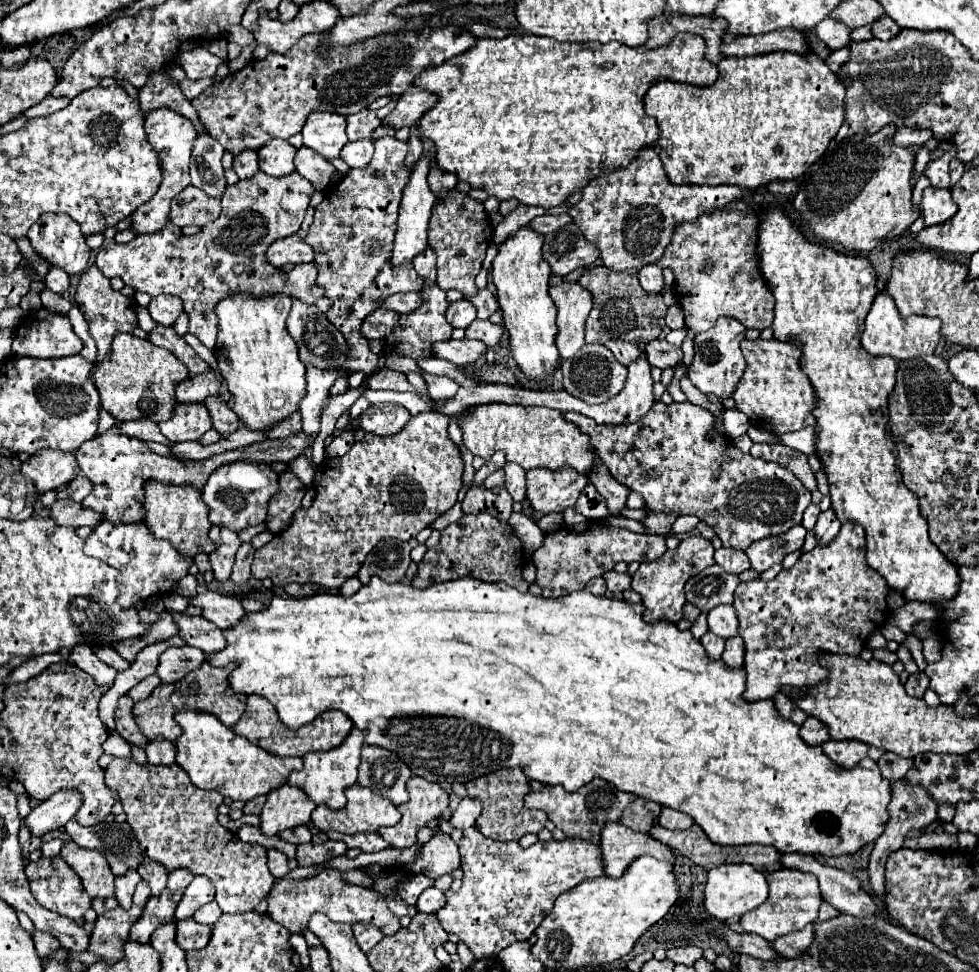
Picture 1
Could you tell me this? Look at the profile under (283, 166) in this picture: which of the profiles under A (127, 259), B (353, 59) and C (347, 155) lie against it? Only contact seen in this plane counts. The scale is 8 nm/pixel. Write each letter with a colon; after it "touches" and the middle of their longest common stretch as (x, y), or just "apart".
A: touches (274, 175)
B: touches (270, 141)
C: apart

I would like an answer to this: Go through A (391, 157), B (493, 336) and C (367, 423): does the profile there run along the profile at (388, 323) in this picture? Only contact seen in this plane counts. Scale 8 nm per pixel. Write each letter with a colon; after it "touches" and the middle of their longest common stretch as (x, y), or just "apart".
A: touches (363, 322)
B: apart
C: apart

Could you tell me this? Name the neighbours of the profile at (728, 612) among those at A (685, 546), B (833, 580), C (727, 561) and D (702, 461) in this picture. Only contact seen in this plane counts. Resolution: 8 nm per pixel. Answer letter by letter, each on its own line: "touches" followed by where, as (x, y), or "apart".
A: apart
B: touches (737, 618)
C: apart
D: apart

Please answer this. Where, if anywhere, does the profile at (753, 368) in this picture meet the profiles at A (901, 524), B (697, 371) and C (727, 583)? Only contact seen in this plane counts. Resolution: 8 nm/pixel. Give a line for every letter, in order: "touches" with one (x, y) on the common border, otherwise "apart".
A: touches (803, 373)
B: touches (744, 366)
C: apart

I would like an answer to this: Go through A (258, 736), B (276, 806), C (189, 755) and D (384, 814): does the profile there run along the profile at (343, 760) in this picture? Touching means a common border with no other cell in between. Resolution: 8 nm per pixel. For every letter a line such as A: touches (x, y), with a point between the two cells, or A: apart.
A: touches (331, 748)
B: touches (304, 790)
C: touches (296, 769)
D: touches (345, 802)

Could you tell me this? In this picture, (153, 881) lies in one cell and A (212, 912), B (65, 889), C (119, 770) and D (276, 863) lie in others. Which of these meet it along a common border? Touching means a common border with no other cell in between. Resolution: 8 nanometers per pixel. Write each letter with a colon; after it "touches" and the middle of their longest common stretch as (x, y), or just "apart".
A: apart
B: apart
C: touches (158, 862)
D: apart

